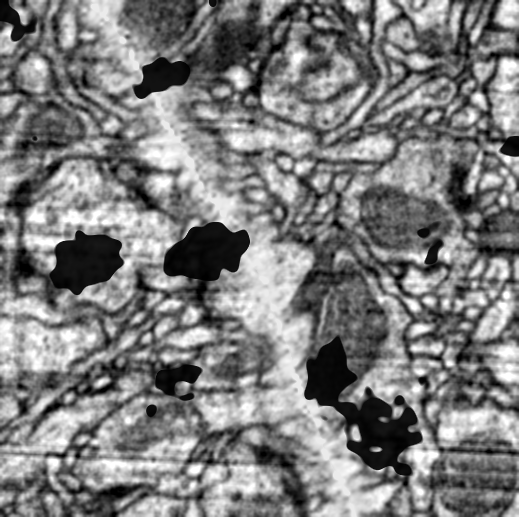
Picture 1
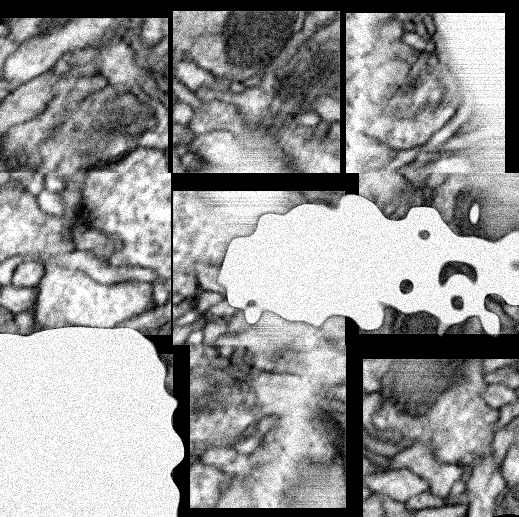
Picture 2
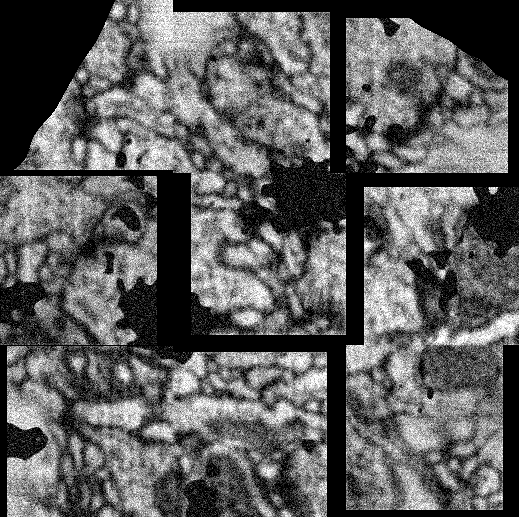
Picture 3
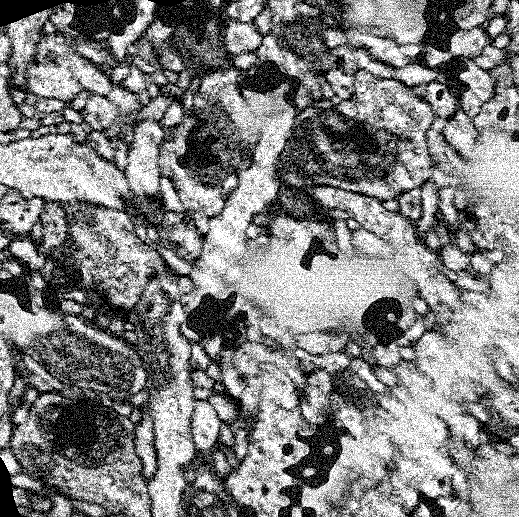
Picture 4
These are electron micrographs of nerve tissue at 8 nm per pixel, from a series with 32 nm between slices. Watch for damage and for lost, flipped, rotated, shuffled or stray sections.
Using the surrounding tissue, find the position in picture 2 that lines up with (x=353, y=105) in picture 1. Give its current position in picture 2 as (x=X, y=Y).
(x=434, y=127)

